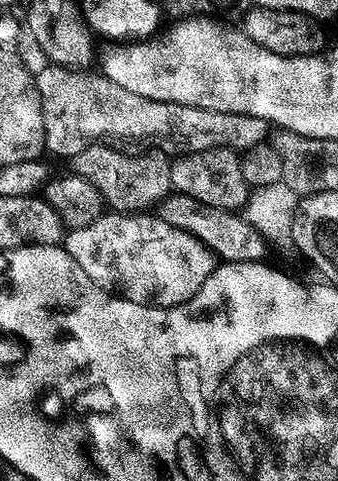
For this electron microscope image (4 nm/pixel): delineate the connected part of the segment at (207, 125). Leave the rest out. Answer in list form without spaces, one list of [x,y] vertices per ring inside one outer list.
[[[58,64],[44,67],[35,72],[35,100],[39,105],[45,148],[53,151],[57,156],[69,158],[75,151],[74,145],[65,136],[65,128],[69,128],[69,132],[85,132],[85,142],[93,142],[93,132],[113,132],[109,139],[113,142],[166,140],[169,144],[178,144],[185,152],[230,148],[232,152],[238,154],[244,154],[256,144],[266,143],[271,132],[271,125],[267,121],[263,118],[251,118],[251,114],[223,114],[195,106],[179,106],[175,102],[155,102],[155,98],[139,98],[139,94],[131,94],[131,90],[123,90],[123,86],[115,86],[115,82],[111,82],[106,76],[93,70],[61,68]]]

